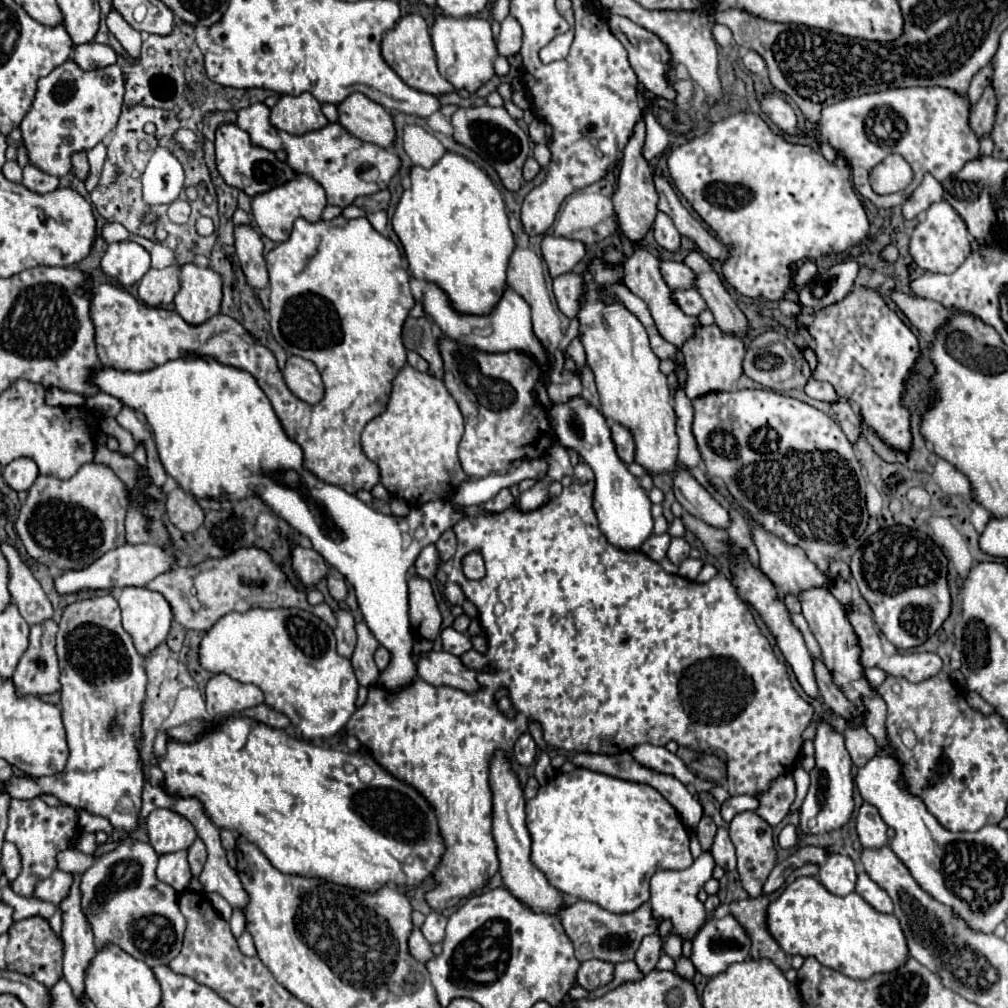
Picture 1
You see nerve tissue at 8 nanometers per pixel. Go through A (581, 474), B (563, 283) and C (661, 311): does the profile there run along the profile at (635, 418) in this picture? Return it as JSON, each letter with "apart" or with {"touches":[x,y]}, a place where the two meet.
{"A":"apart","B":{"touches":[584,294]},"C":{"touches":[623,272]}}

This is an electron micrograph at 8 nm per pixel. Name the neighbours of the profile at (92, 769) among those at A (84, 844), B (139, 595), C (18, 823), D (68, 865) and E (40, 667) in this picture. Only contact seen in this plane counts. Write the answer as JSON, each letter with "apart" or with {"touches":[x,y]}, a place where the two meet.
{"A":"apart","B":{"touches":[125,629]},"C":{"touches":[25,798]},"D":"apart","E":{"touches":[57,658]}}

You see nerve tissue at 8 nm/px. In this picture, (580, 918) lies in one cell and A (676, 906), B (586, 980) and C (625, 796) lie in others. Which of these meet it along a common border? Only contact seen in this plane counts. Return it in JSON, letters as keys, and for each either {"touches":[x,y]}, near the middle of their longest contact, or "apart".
{"A":{"touches":[651,912]},"B":{"touches":[599,959]},"C":{"touches":[607,909]}}

